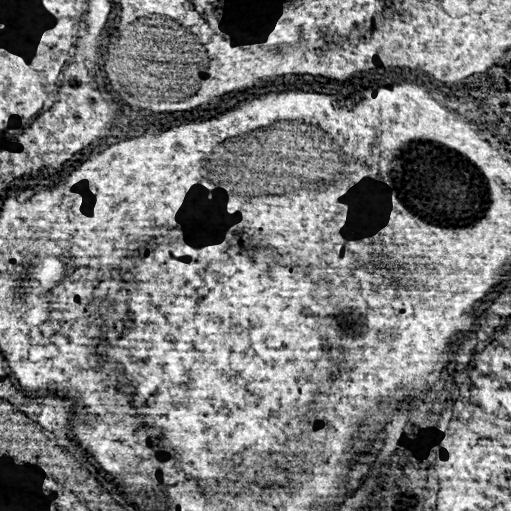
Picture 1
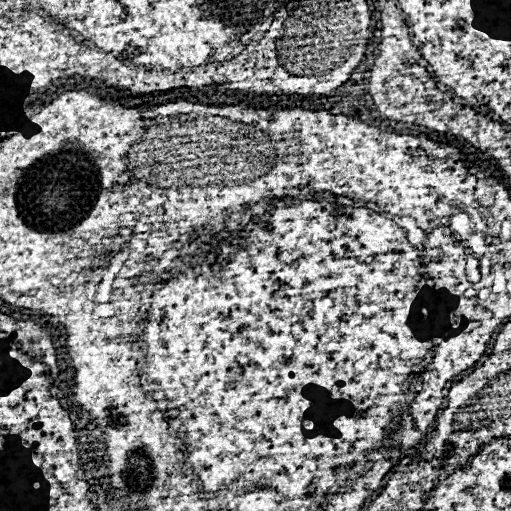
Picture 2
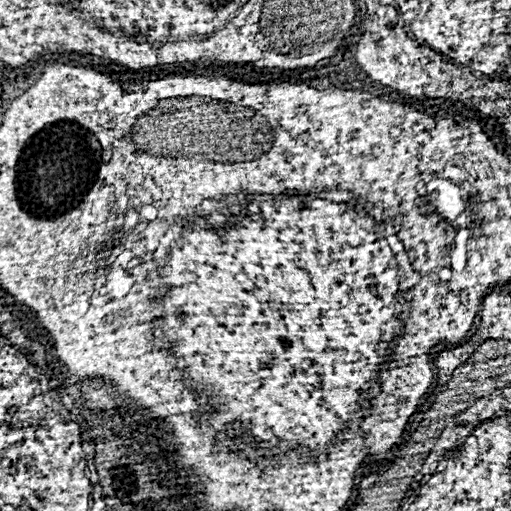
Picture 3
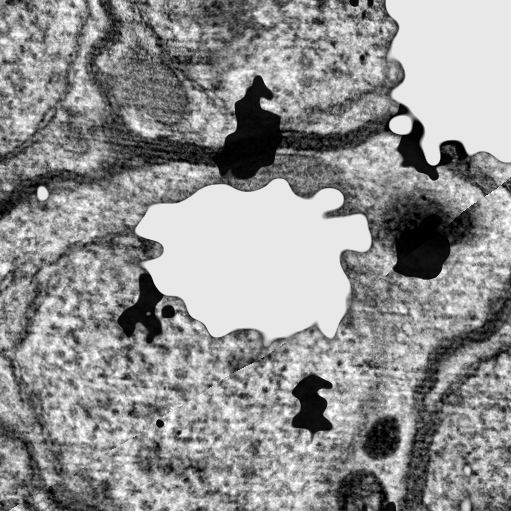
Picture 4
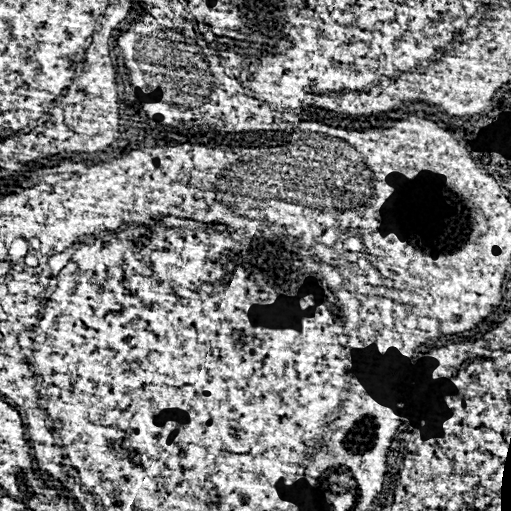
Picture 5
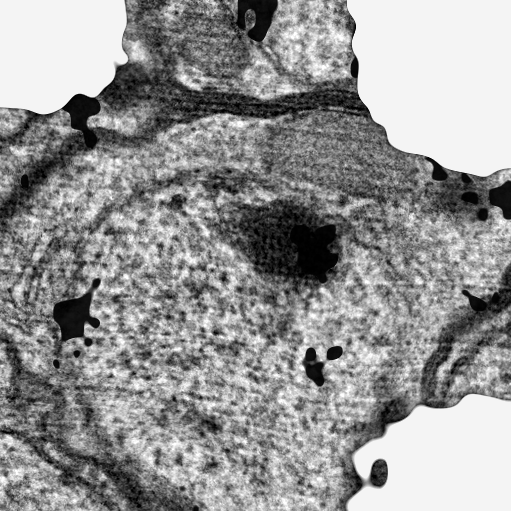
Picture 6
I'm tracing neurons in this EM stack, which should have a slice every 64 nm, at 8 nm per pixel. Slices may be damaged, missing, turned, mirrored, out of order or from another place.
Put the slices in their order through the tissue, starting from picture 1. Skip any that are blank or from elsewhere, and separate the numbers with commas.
1, 3, 2, 5, 4, 6

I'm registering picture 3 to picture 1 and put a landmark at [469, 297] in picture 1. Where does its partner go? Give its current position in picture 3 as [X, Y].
[32, 299]

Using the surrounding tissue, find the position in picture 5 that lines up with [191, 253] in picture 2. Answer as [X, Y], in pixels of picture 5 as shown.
[294, 270]

